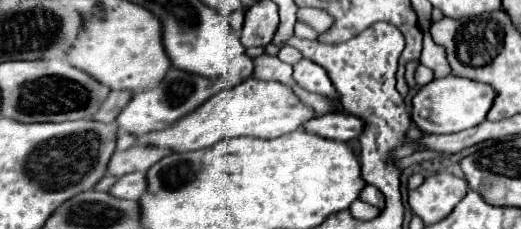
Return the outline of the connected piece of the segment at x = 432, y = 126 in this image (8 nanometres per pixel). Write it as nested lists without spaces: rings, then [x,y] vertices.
[[[448,75],[442,79],[434,79],[418,89],[418,93],[412,99],[412,121],[422,133],[458,133],[482,123],[492,105],[492,99],[492,87]]]

